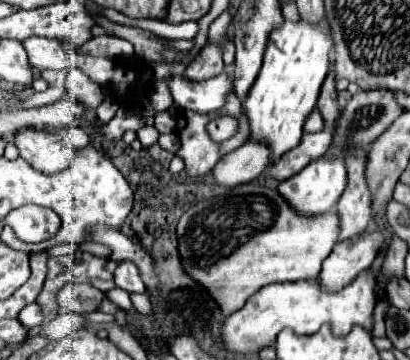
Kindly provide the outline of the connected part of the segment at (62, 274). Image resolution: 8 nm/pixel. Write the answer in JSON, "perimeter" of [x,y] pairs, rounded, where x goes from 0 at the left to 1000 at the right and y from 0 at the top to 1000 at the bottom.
{"perimeter":[[[166,706],[156,717],[122,717],[112,789],[88,839],[122,872],[122,883],[132,883],[146,861],[132,833],[137,811],[166,783],[215,783],[229,767],[273,778],[254,744],[259,744],[259,722],[244,722],[234,711]]]}

